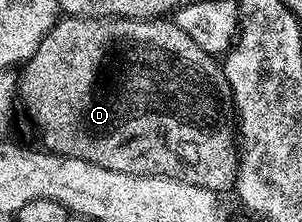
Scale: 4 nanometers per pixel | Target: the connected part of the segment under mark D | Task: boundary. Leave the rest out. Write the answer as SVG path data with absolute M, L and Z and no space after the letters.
M65 16L39 42L39 50L25 61L23 71L19 94L39 124L46 149L89 160L107 170L175 178L215 194L236 185L239 129L224 67L214 53L195 46L172 19Z

